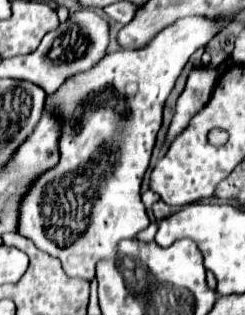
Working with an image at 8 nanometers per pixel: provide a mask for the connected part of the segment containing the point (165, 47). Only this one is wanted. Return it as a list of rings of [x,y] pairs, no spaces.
[[[204,17],[180,19],[162,29],[144,49],[108,53],[100,63],[96,63],[96,67],[82,71],[82,75],[72,75],[68,83],[62,83],[56,93],[46,97],[46,109],[52,111],[52,107],[56,107],[56,111],[60,111],[60,161],[52,171],[40,175],[40,179],[36,179],[20,199],[18,233],[34,241],[38,249],[58,257],[68,277],[92,281],[100,259],[116,255],[116,247],[122,239],[136,237],[150,225],[150,217],[140,197],[140,187],[150,165],[156,135],[162,127],[164,103],[190,55],[198,47],[204,47],[216,31],[222,31],[226,25],[228,19],[224,19],[224,23],[222,19],[212,21]]]

